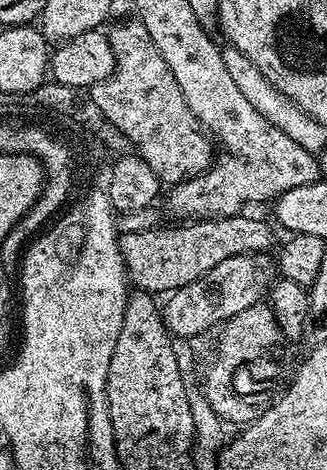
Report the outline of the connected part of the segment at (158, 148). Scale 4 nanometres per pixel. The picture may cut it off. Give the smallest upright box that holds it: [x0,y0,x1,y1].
[87,20,215,184]

